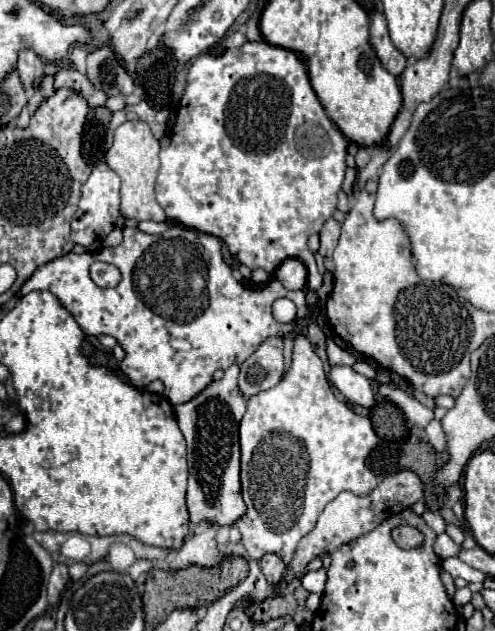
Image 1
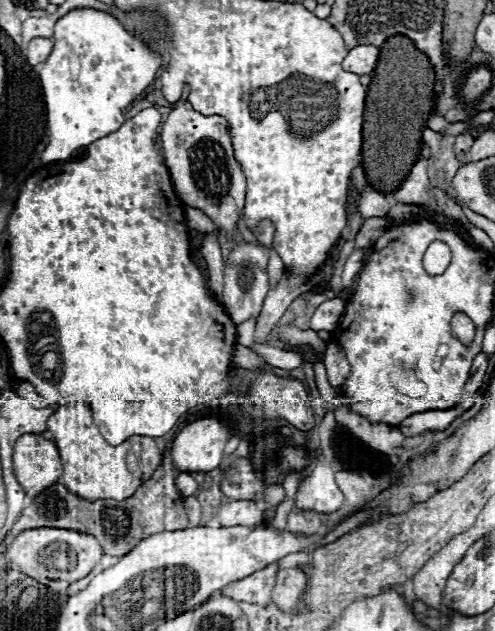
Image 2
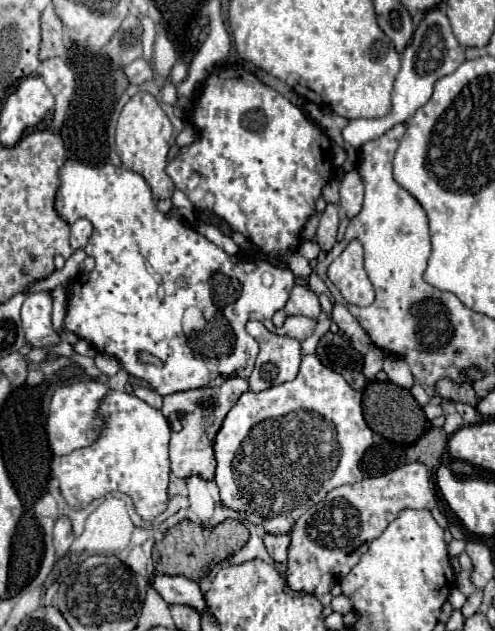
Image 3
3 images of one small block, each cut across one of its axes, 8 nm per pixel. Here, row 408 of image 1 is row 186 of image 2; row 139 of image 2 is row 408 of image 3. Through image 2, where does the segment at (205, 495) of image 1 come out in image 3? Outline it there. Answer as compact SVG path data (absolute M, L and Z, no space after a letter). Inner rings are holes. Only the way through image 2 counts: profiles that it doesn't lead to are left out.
M228 378L220 388L196 388L186 392L176 392L170 396L164 396L162 414L170 420L172 426L180 426L180 430L172 430L170 438L170 468L176 476L188 478L192 474L202 476L206 480L214 478L214 458L212 458L212 438L216 436L216 430L220 430L220 424L228 410L238 402L238 398L248 392L250 386L244 378Z

